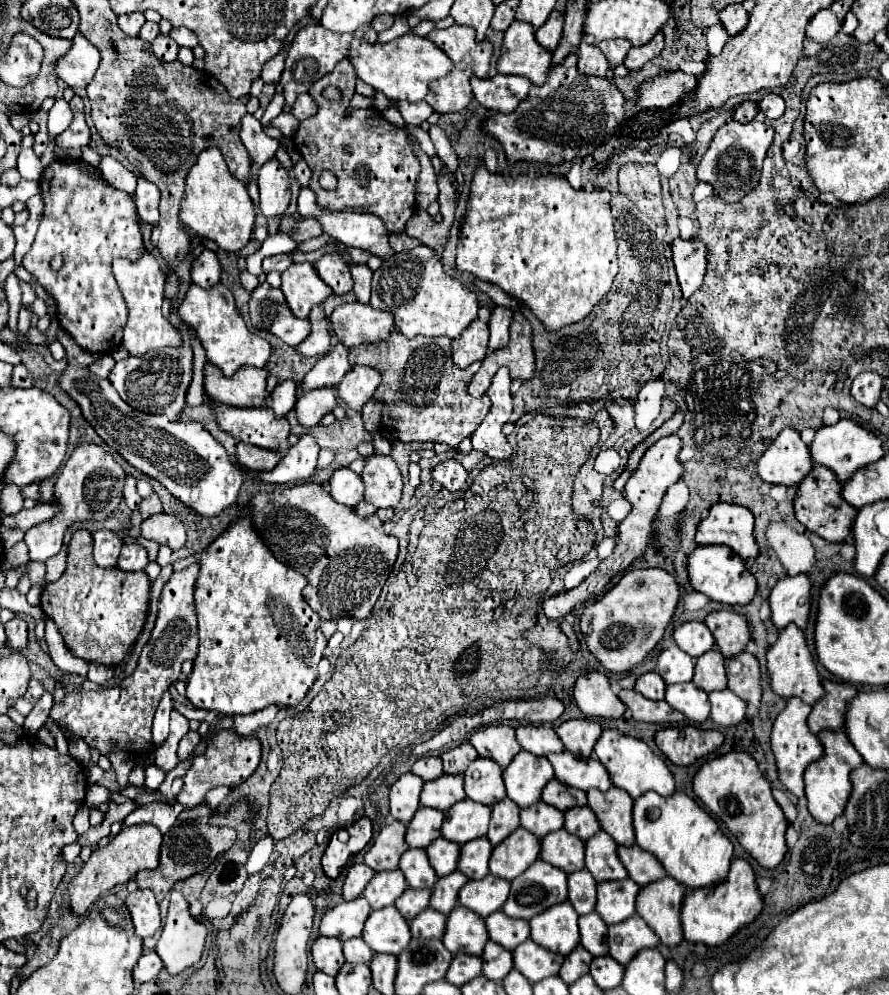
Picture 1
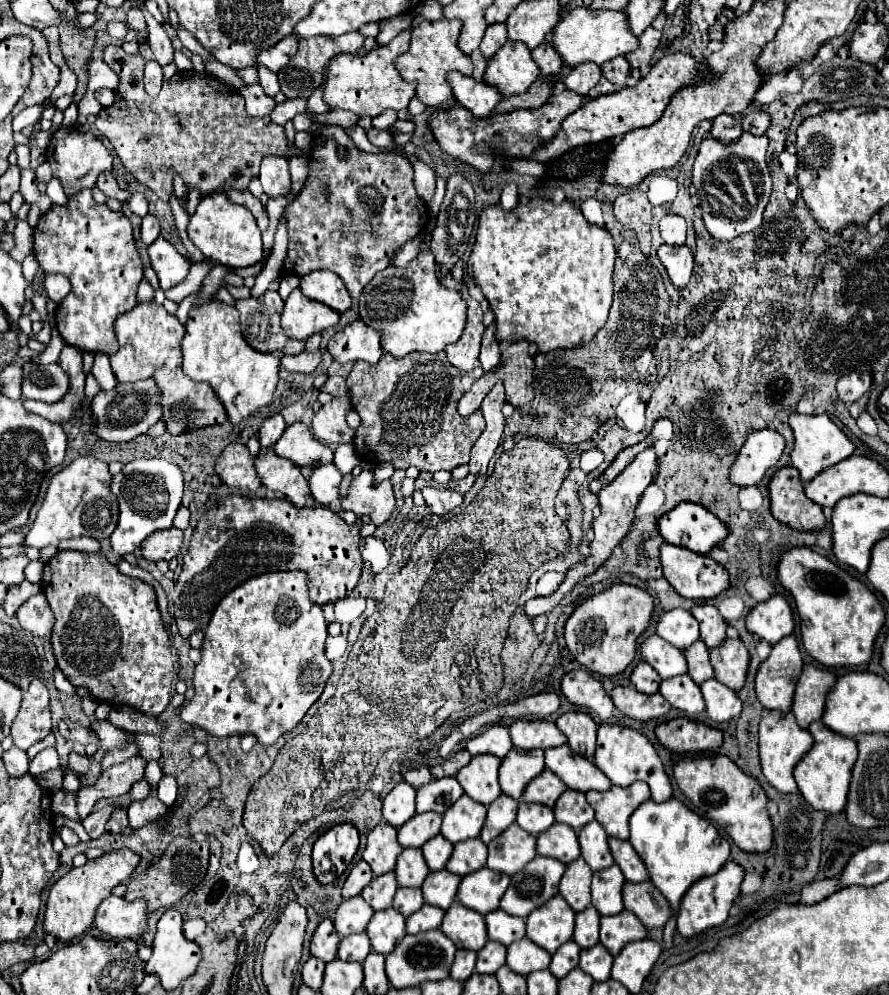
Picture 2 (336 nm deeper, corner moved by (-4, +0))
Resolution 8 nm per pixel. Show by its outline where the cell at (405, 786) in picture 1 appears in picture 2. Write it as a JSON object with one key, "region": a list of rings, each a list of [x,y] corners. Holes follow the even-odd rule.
{"region":[[[400,782],[384,798],[384,808],[382,808],[384,822],[388,822],[394,828],[400,828],[404,822],[408,822],[416,814],[414,798],[416,798],[416,790],[406,782]]]}

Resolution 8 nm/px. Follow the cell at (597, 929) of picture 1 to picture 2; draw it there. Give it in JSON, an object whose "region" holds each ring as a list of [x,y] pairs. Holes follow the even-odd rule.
{"region":[[[588,906],[586,910],[576,914],[576,928],[572,940],[578,942],[580,948],[590,948],[598,944],[598,928],[600,928],[600,914],[594,910],[594,906]]]}

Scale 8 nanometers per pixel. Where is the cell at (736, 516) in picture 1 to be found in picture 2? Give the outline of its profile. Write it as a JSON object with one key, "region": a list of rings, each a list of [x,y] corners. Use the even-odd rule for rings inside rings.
{"region":[[[680,502],[674,510],[658,518],[658,532],[664,542],[708,554],[728,534],[728,528],[694,502]]]}

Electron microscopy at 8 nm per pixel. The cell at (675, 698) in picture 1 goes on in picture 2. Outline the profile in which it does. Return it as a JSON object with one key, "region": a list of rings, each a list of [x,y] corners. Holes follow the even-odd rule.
{"region":[[[674,676],[660,682],[660,694],[678,710],[686,712],[688,716],[698,716],[704,710],[704,698],[700,686],[688,676]]]}

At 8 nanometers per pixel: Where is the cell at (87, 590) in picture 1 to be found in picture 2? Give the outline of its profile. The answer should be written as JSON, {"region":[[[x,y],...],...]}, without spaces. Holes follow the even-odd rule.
{"region":[[[58,550],[54,558],[44,564],[42,590],[56,614],[52,650],[64,676],[74,686],[84,686],[98,702],[110,704],[114,708],[128,706],[146,716],[160,716],[168,708],[172,696],[174,656],[170,652],[172,644],[168,632],[160,620],[154,588],[142,580],[124,576],[104,558],[104,554]]]}

